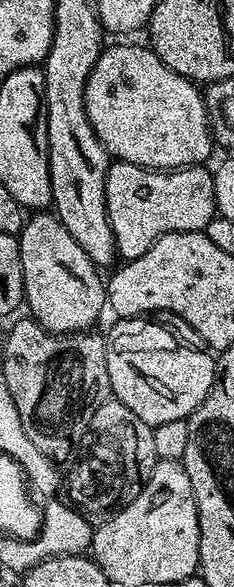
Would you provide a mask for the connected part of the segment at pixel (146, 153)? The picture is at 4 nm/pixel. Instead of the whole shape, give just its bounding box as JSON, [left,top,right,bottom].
[85,43,215,170]

